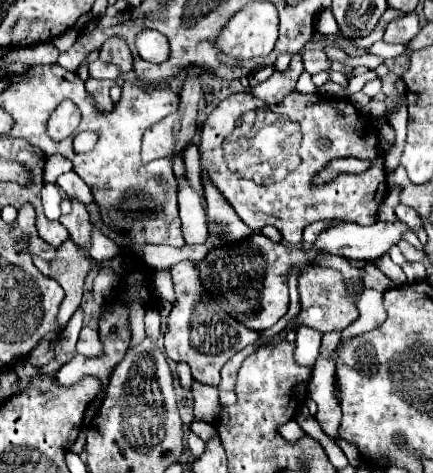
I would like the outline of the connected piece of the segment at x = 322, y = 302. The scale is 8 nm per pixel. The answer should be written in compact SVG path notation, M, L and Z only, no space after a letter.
M310 268L310 270L306 270L306 274L302 274L300 280L298 280L298 292L300 292L300 302L302 302L300 316L294 322L290 322L282 332L268 338L266 340L268 346L276 344L278 340L284 340L288 330L294 332L300 326L310 326L310 328L316 328L320 332L328 332L332 328L344 330L348 324L352 324L358 318L356 304L350 302L344 296L344 282L342 282L342 276L336 270L326 270L326 268Z

